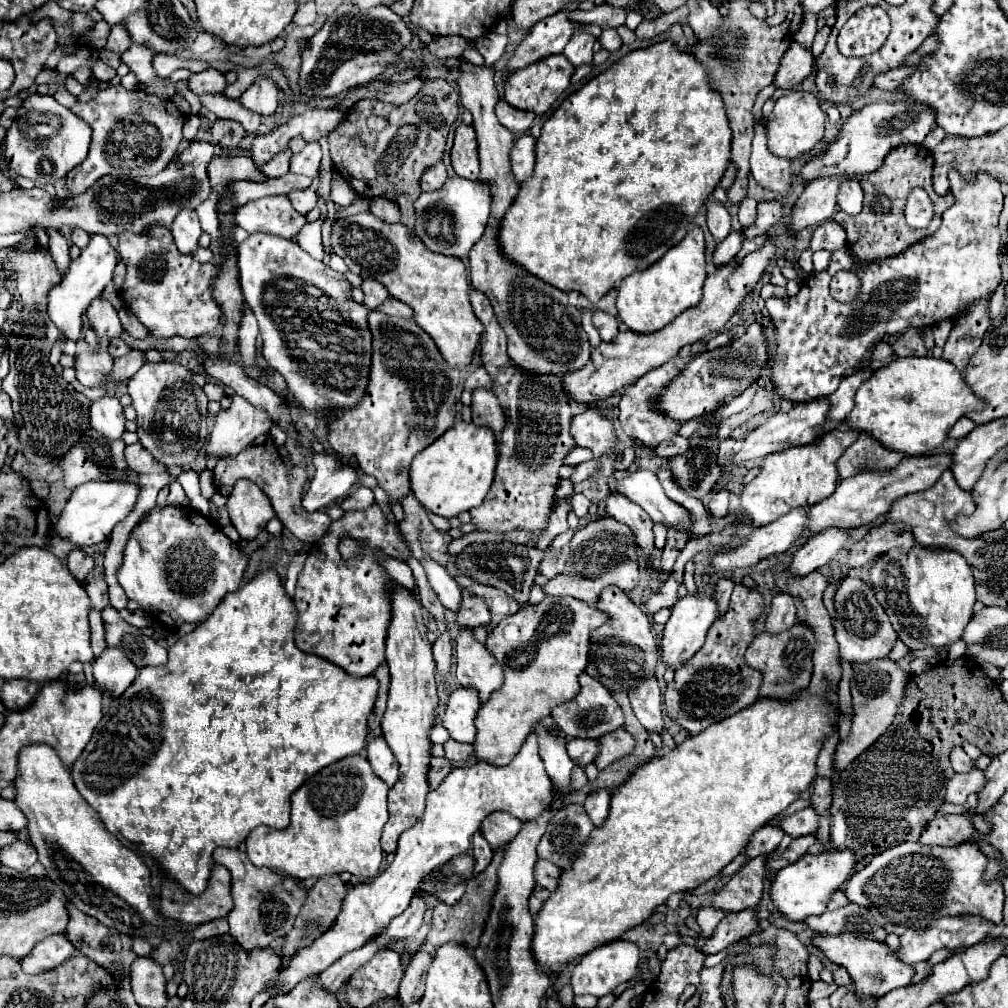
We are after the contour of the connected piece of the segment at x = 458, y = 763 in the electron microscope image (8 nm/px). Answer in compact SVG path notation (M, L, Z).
M452 740L444 744L444 758L452 764L452 768L464 768L476 764L476 758L472 754L474 748L470 744L460 746L460 742L452 742Z

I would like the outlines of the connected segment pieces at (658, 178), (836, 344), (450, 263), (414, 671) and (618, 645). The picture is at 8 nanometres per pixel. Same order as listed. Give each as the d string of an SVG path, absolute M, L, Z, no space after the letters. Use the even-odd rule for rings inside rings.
M666 40L652 44L642 50L634 50L620 58L616 64L612 64L606 72L594 76L590 82L586 82L578 92L570 94L556 110L554 114L542 124L542 134L536 140L536 164L534 172L528 180L524 180L518 188L518 194L508 208L508 212L502 216L502 222L498 226L498 246L500 252L510 258L510 262L516 262L516 266L522 266L528 274L544 280L546 284L564 290L564 292L580 292L590 302L598 302L610 288L614 288L622 278L630 276L636 270L644 270L652 266L656 260L660 260L672 246L676 246L684 236L688 226L692 224L692 218L696 212L704 206L706 198L712 194L712 190L718 186L730 158L730 140L732 130L728 126L728 116L724 114L724 102L722 98L708 88L706 70L692 58L692 54L676 50L676 46Z
M956 172L954 180L950 180L950 192L954 194L956 204L943 213L940 228L938 228L932 236L928 236L928 238L924 238L924 240L920 240L920 242L908 246L902 254L896 254L896 256L890 256L890 258L884 258L884 260L874 260L874 262L860 262L860 260L856 260L856 258L850 254L848 248L834 250L834 252L832 252L832 258L830 258L830 266L828 266L824 272L816 272L816 270L814 270L814 272L806 278L806 282L802 282L802 286L800 286L800 290L798 290L796 296L790 296L790 298L768 298L768 300L766 300L766 308L768 308L768 312L772 314L772 320L774 320L774 326L776 326L776 354L774 354L772 362L770 362L770 370L772 370L770 382L772 382L774 392L776 392L778 398L788 400L788 402L792 402L792 404L798 404L798 402L812 402L812 400L826 398L826 396L830 396L830 394L838 388L838 384L840 384L842 378L854 374L854 372L860 370L860 368L868 368L874 346L876 346L886 334L888 334L888 336L894 336L894 334L906 332L908 328L918 328L918 330L920 330L920 328L930 328L930 326L934 326L936 322L954 318L956 314L964 312L968 306L972 306L972 304L978 302L978 300L990 300L990 298L992 298L994 290L996 290L998 284L1002 282L1000 256L998 256L998 252L1000 252L998 216L1000 216L1000 212L1002 212L1004 196L1002 196L1002 192L1000 192L1000 184L996 184L992 178L988 178L988 174L978 174L978 176L976 176L976 182L966 182L966 180ZM840 270L852 270L852 272L860 278L860 292L858 292L858 296L856 296L856 300L850 302L850 304L836 302L836 300L830 296L830 290L828 290L832 276L834 276L836 272L840 272ZM872 298L880 298L880 308L872 302Z
M370 212L356 220L332 224L332 252L338 254L350 272L378 280L390 296L414 310L414 322L436 342L442 358L452 368L472 364L474 352L484 334L484 326L474 316L468 302L468 276L460 258L448 258L426 250L426 246L402 224L384 224Z
M398 586L392 590L392 622L388 626L386 638L386 664L390 666L390 692L388 692L388 708L382 718L384 740L388 742L390 750L394 752L400 778L388 792L388 810L390 820L384 826L380 844L384 852L396 851L398 836L414 826L424 814L424 802L428 794L428 762L430 762L430 738L428 732L434 726L438 696L436 696L436 682L434 682L434 658L432 658L432 644L426 638L424 614L422 606L406 588Z
M608 586L600 592L596 608L608 616L608 622L592 630L588 666L584 672L602 682L610 692L628 692L644 674L654 674L660 660L660 648L654 642L650 618L616 586Z

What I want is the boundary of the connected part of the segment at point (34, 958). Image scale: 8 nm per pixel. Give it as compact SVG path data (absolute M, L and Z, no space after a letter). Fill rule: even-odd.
M66 934L48 936L42 942L38 942L26 958L20 960L20 966L26 974L40 974L40 972L60 966L74 952L76 952L76 948L68 942Z

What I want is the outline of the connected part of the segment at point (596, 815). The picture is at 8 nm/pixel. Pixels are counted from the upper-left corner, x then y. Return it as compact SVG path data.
M604 788L592 790L584 802L584 810L588 812L594 826L600 826L606 820L608 808L610 808L610 792Z

